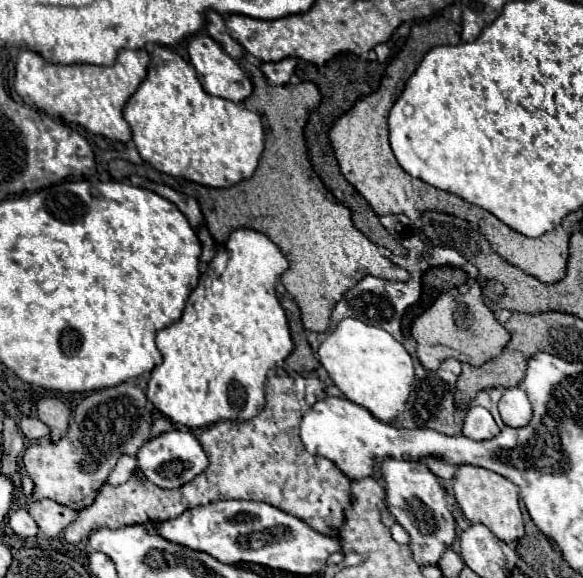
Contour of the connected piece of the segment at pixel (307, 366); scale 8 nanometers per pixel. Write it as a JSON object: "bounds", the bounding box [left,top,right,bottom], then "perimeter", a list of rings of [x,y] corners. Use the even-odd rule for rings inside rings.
{"bounds":[280,296,320,372],"perimeter":[[[282,296],[280,298],[280,304],[286,312],[286,318],[288,318],[288,326],[290,326],[290,334],[292,334],[292,340],[294,340],[294,350],[292,354],[286,358],[286,364],[296,370],[296,372],[312,372],[316,370],[320,364],[306,340],[306,330],[302,326],[302,320],[300,320],[300,310],[294,302],[292,296]]]}

